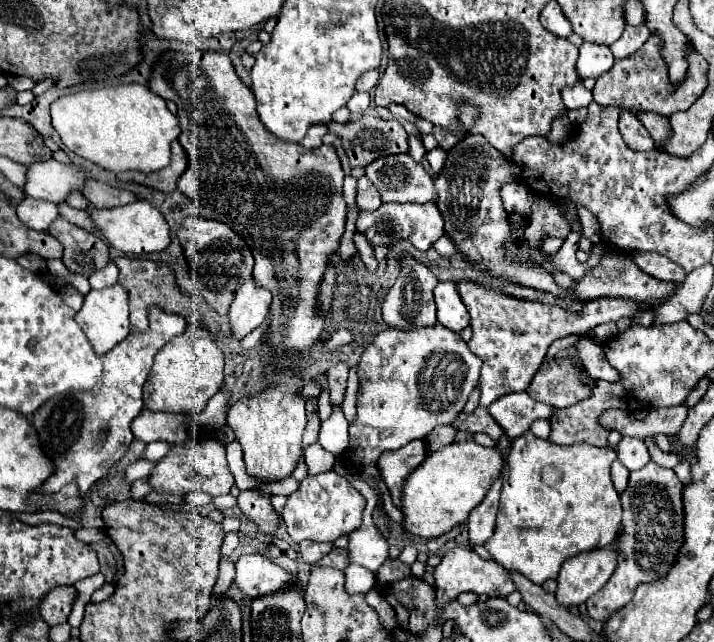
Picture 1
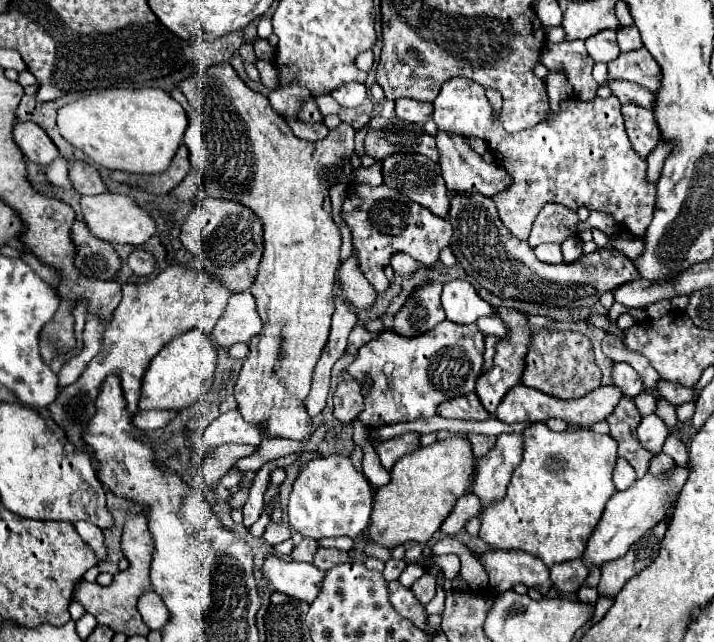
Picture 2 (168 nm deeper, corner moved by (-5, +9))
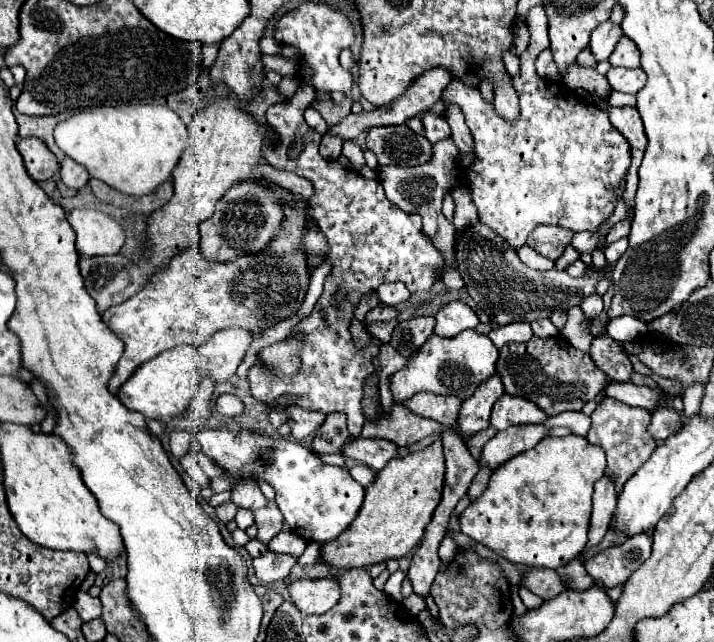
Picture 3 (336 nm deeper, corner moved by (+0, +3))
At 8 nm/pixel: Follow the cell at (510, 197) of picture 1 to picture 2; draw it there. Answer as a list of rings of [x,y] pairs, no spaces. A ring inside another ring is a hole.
[[[437,132],[435,140],[437,140],[437,150],[439,150],[439,166],[447,182],[447,188],[451,192],[481,192],[485,196],[495,196],[497,192],[503,192],[505,188],[509,188],[509,184],[513,182],[509,172],[505,172],[505,168],[501,168],[495,162],[487,164],[477,152],[473,152],[469,142],[463,136]]]

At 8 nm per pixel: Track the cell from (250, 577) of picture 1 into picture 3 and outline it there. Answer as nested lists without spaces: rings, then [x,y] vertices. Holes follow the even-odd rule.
[[[336,578],[322,580],[296,580],[288,584],[292,602],[300,612],[306,614],[324,614],[340,600],[340,586]]]

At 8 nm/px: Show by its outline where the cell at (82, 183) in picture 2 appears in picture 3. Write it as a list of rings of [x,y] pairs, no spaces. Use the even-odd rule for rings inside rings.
[[[64,158],[60,162],[60,178],[62,182],[72,188],[72,190],[80,190],[88,180],[90,180],[90,174],[84,166],[80,166],[78,162],[74,162],[72,158]]]

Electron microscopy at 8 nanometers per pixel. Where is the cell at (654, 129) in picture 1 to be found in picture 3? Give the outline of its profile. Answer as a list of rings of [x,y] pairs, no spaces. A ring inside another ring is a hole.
[[[574,62],[572,66],[568,66],[568,72],[562,74],[562,82],[570,90],[582,88],[582,90],[588,90],[588,92],[596,92],[600,96],[604,96],[608,90],[612,90],[608,86],[606,76],[598,74],[596,68],[586,68],[586,66],[580,66],[578,62]]]

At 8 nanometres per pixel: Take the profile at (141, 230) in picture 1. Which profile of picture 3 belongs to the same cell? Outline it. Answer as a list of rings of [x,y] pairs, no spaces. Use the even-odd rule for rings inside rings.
[[[72,210],[68,222],[76,232],[76,250],[80,256],[118,254],[126,240],[122,226],[96,210]]]

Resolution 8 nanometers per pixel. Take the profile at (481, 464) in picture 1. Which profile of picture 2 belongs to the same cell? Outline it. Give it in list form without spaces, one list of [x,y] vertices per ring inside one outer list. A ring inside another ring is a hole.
[[[465,436],[437,440],[435,444],[417,448],[417,452],[397,460],[391,470],[391,482],[375,492],[367,536],[387,548],[395,548],[407,540],[425,544],[449,516],[457,496],[469,492],[473,464],[477,464],[477,458]]]

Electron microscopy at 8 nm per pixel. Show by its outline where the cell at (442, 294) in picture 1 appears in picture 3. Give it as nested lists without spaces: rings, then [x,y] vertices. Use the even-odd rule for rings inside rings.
[[[450,302],[436,314],[434,334],[442,338],[452,338],[462,330],[474,328],[478,322],[480,320],[470,306],[466,306],[464,302]]]

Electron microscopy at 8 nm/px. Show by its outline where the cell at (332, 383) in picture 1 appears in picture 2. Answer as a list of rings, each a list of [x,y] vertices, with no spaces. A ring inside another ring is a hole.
[[[341,382],[333,398],[333,414],[339,422],[349,424],[363,408],[363,394],[359,382]]]

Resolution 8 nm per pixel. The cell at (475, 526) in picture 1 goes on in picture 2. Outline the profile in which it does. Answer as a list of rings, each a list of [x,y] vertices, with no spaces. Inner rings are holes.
[[[499,434],[495,448],[479,458],[471,492],[481,496],[481,506],[487,508],[489,502],[495,504],[505,496],[511,472],[521,462],[523,454],[523,436],[521,434]]]

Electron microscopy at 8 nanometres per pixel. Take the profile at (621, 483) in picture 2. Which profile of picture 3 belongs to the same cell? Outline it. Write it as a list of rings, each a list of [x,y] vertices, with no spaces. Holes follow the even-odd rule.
[[[602,476],[594,484],[594,498],[592,498],[592,518],[588,530],[588,548],[594,548],[606,534],[608,522],[612,522],[612,510],[616,510],[616,488],[614,482]]]

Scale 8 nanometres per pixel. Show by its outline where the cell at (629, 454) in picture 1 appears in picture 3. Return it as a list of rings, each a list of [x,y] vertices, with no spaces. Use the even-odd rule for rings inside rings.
[[[670,406],[660,408],[652,414],[652,424],[648,428],[648,432],[652,434],[654,440],[666,440],[668,436],[676,434],[682,428],[682,418],[676,410],[672,410]]]

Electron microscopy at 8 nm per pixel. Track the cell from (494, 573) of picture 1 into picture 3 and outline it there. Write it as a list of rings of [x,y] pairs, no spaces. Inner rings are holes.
[[[532,568],[530,572],[526,572],[522,578],[522,586],[526,586],[544,600],[550,600],[560,592],[568,590],[562,578],[556,574],[556,570],[546,570],[546,568]]]

